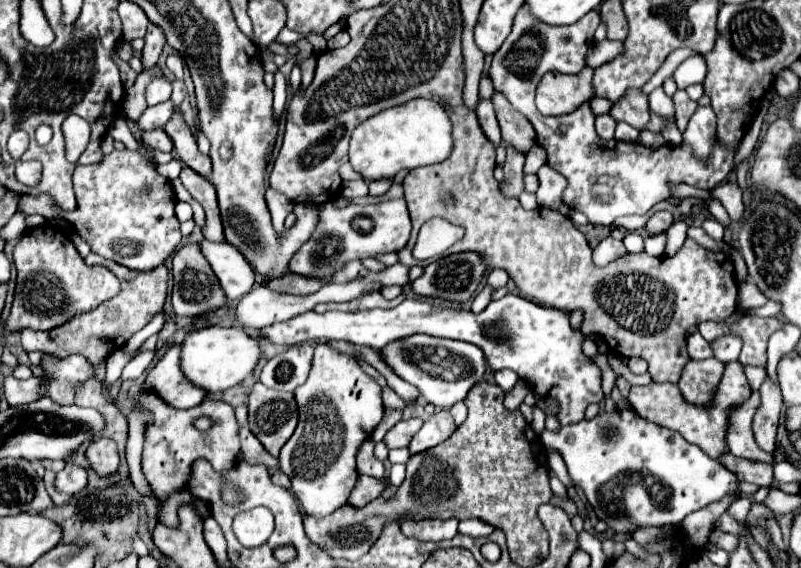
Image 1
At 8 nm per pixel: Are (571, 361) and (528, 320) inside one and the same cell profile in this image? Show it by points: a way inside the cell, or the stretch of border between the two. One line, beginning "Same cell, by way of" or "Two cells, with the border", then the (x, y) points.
Same cell, by way of (531, 334)

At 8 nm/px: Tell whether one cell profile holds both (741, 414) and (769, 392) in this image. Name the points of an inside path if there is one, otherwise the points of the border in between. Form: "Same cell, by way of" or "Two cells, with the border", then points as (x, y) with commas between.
Two cells, with the border (759, 392), (760, 406), (756, 409), (752, 421), (753, 434), (760, 449), (774, 455)

